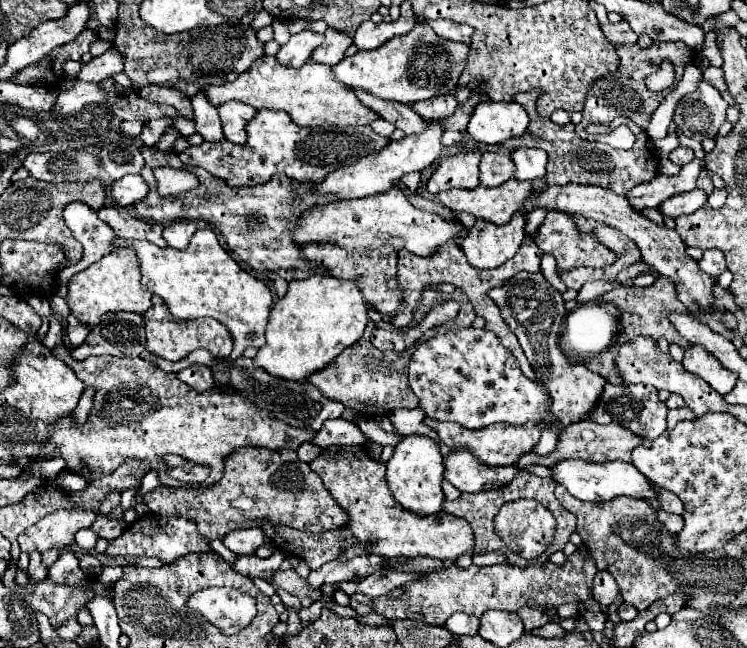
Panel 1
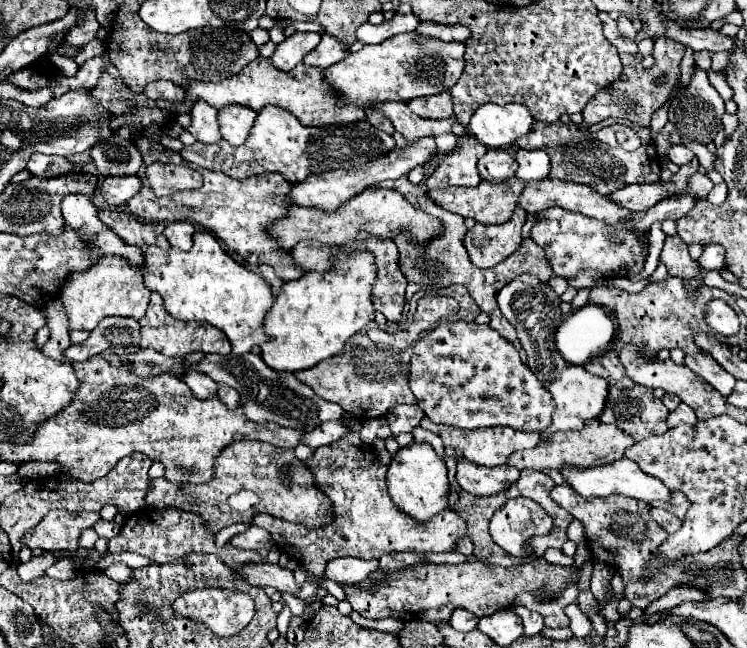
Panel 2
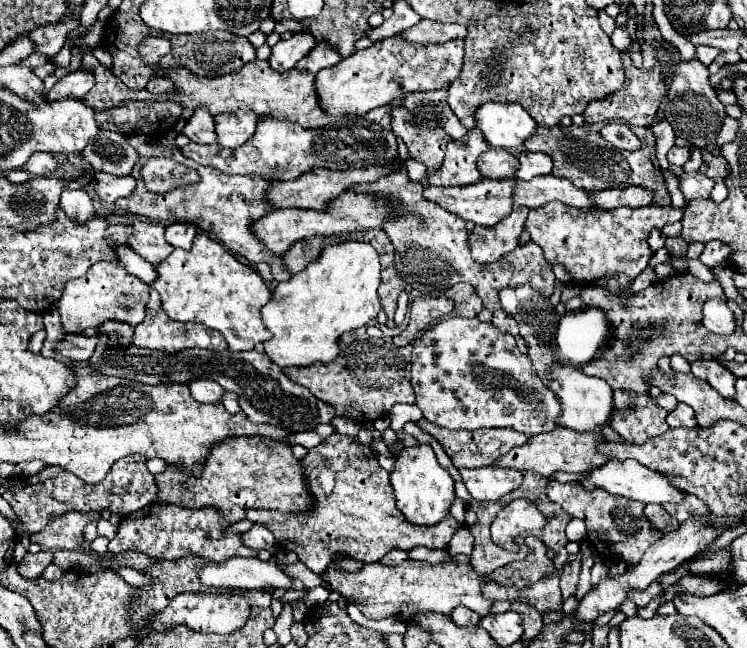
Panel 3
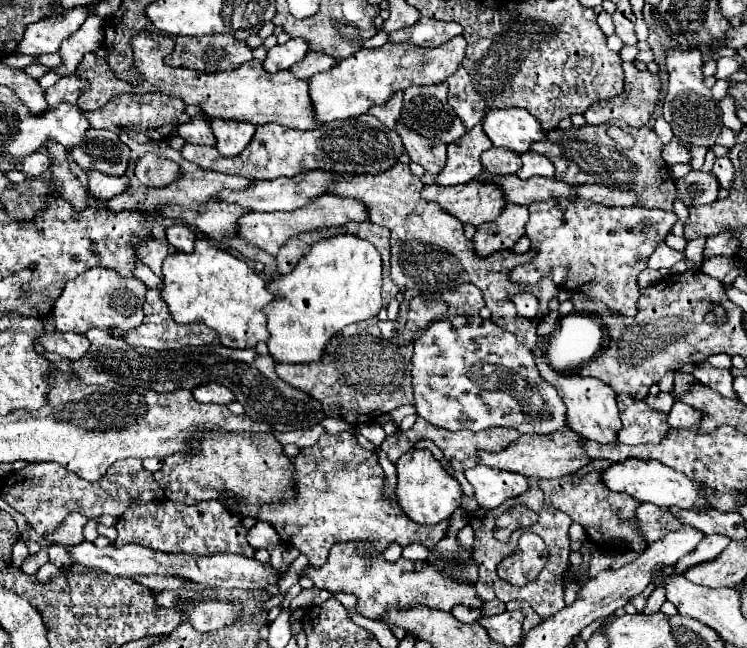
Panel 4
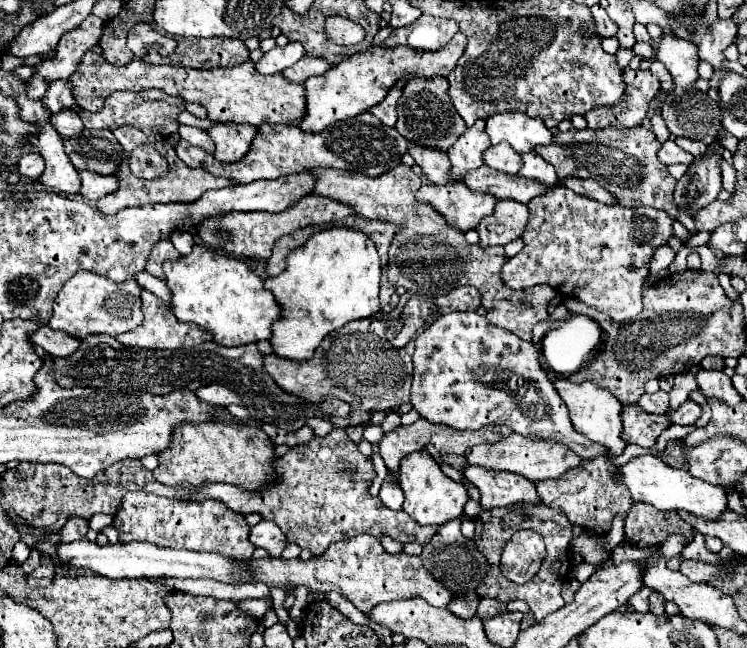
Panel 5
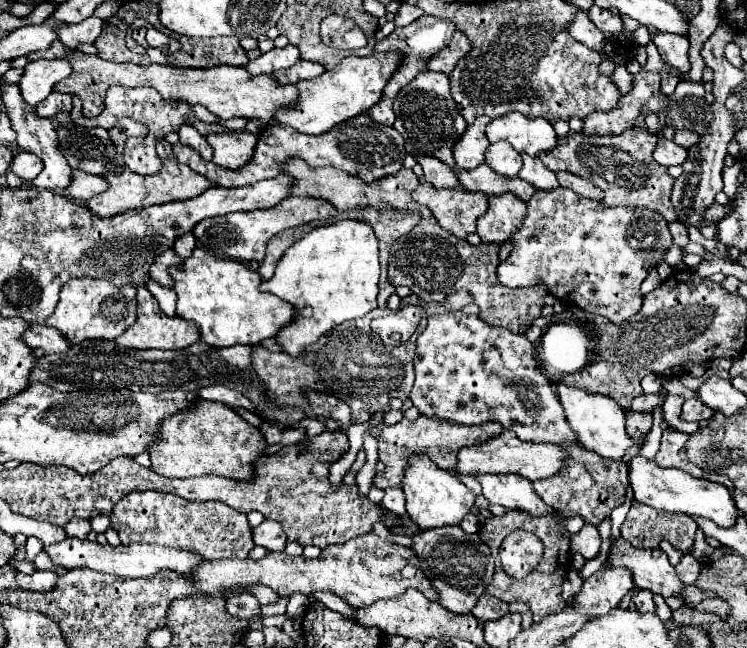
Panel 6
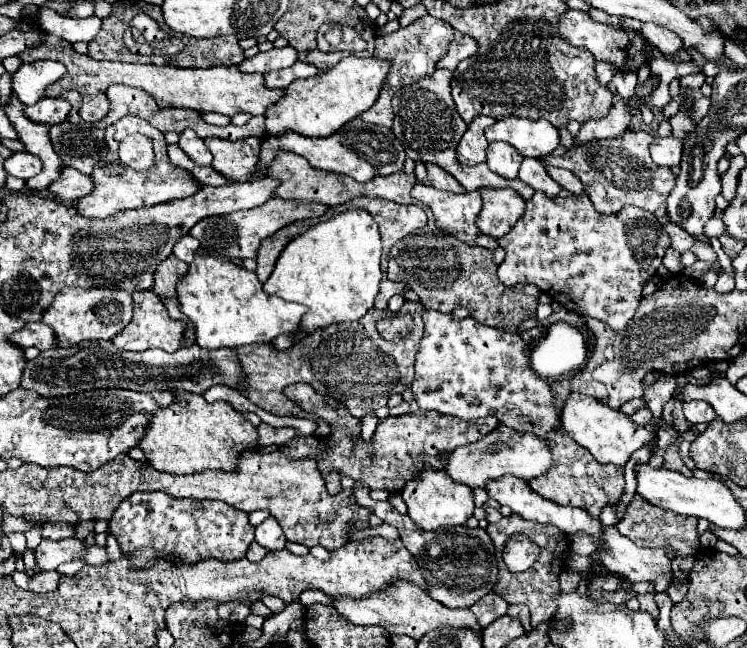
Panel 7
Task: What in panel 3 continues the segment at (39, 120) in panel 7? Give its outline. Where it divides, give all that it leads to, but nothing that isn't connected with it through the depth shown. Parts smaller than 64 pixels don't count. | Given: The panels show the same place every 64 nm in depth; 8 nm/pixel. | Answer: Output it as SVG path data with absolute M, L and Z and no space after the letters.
M76 70L70 72L68 76L64 76L62 80L58 80L52 90L48 92L46 100L48 102L56 102L60 98L84 98L84 94L94 86L94 76L92 72L84 72L84 70Z

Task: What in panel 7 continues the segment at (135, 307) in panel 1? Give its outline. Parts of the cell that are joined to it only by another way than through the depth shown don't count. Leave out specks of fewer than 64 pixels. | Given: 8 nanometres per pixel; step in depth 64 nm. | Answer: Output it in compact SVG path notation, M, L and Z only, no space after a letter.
M76 286L62 288L54 302L44 310L42 322L54 330L56 346L70 348L82 340L110 340L114 338L132 318L132 296L116 288L90 288L82 290Z

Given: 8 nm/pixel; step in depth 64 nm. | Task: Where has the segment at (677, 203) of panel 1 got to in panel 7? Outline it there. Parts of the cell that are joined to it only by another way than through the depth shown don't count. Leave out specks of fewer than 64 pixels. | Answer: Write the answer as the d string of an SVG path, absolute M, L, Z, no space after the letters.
M560 190L556 198L548 198L544 192L536 192L526 202L524 216L506 236L498 240L498 244L506 250L504 262L498 266L498 278L502 284L536 284L544 294L548 294L566 310L578 316L602 320L614 332L622 332L638 308L644 284L656 274L666 250L670 248L670 236L650 212L628 206L624 212L600 216L592 208L592 202L586 194Z

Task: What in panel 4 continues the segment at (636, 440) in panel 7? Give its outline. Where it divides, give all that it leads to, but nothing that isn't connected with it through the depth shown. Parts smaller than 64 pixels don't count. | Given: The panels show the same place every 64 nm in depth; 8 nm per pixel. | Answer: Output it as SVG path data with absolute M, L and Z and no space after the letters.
M540 338L540 342L534 346L538 368L540 368L540 374L544 376L544 380L548 380L558 390L560 398L564 400L564 404L568 408L568 426L588 440L596 440L602 444L616 444L618 442L618 430L620 430L616 392L612 388L608 388L608 384L604 384L596 378L580 378L574 374L560 376L560 372L556 372L544 360L544 344L548 344L548 340Z

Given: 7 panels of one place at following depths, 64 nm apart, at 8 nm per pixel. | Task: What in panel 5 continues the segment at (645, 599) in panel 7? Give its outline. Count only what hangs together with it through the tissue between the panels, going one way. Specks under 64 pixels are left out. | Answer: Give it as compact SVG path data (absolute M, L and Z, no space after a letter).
M640 588L640 590L628 600L628 604L632 604L636 612L648 612L648 610L650 610L650 602L648 602L648 596L650 596L650 594L652 594L650 588Z

